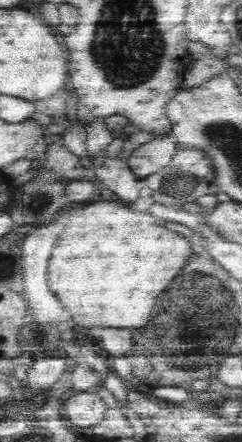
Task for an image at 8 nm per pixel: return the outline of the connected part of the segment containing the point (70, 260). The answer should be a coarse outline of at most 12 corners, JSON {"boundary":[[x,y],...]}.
{"boundary":[[130,202],[84,205],[50,289],[82,327],[144,327],[194,257]]}

